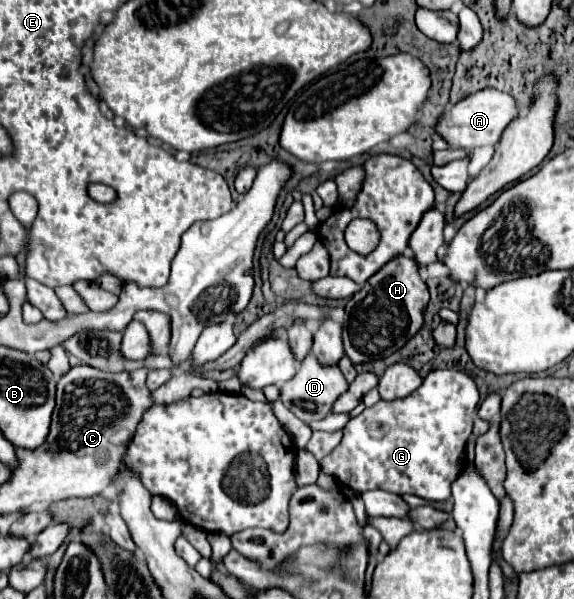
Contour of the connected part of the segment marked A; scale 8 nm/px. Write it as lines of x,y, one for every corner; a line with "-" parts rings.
480,90
476,94
470,94
468,98
462,98
456,102
448,114
440,116
434,124
434,130
440,138
444,138
450,146
456,148
480,148
480,146
496,146
500,140
502,130
508,126
512,118
518,116
518,108
514,98
510,94
500,92
500,90

